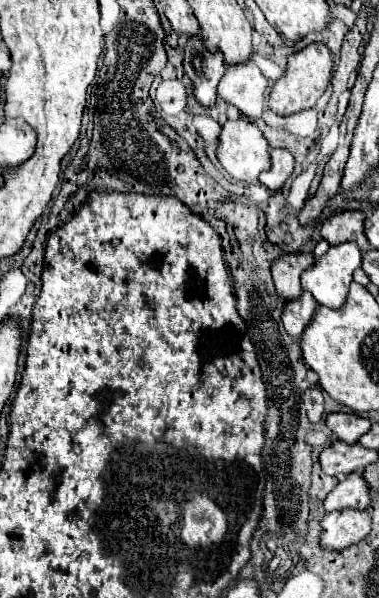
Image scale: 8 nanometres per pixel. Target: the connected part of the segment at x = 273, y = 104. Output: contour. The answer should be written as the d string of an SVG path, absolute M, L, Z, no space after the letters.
M314 42L302 48L300 52L290 54L284 76L276 80L270 90L270 100L268 100L270 110L276 112L278 116L290 116L300 110L316 108L318 100L324 96L326 88L330 86L330 76L332 76L332 56L324 44Z

